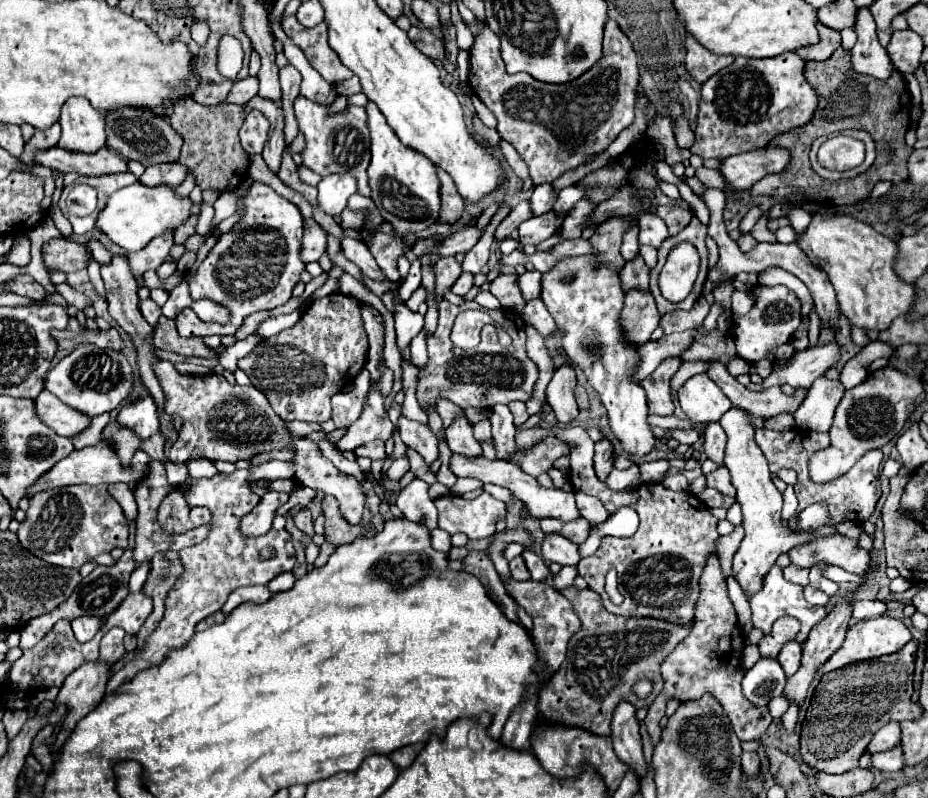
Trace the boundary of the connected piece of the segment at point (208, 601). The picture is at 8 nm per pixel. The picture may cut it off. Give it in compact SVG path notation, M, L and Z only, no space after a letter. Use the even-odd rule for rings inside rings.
M242 469L242 471L234 471L230 475L218 473L212 479L198 479L196 481L190 477L190 479L186 479L186 483L182 483L178 487L178 491L182 491L184 499L190 505L210 509L212 529L202 543L178 551L180 563L184 565L184 573L178 577L176 585L166 595L166 611L164 611L162 621L146 637L142 649L134 655L134 659L128 661L120 671L116 671L110 677L106 693L116 691L120 687L120 683L134 677L138 671L162 663L162 659L166 657L166 653L170 649L178 649L178 647L186 645L186 641L194 635L196 625L204 617L220 611L222 605L226 603L228 595L234 589L238 589L240 585L266 585L276 575L294 569L296 553L294 553L292 537L288 531L270 529L262 537L246 537L240 533L240 519L246 513L250 513L260 501L260 497L250 489L246 477L248 477L248 471ZM266 545L276 547L276 555L272 559L262 561L258 551L260 551L260 547L266 547Z

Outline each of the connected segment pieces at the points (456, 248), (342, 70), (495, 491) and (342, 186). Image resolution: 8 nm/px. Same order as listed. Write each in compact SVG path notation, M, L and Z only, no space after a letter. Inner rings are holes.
M468 227L468 229L456 231L454 235L450 235L448 239L442 241L440 249L436 249L436 251L430 253L430 265L434 267L440 257L458 255L458 253L468 253L468 251L478 243L480 235L482 235L482 233L478 231L478 227Z
M296 15L284 17L282 21L284 33L292 39L296 47L302 49L310 65L328 81L328 83L342 83L352 77L352 71L336 59L336 53L328 45L328 27L326 23L320 23L316 27L304 27L298 23Z
M484 485L484 491L486 493L490 493L492 497L496 497L496 499L500 499L500 501L504 501L504 503L510 503L512 499L514 499L514 495L506 489L506 487L496 487L496 485Z
M328 175L318 185L318 205L328 215L340 215L346 207L350 195L356 193L356 177L354 175Z

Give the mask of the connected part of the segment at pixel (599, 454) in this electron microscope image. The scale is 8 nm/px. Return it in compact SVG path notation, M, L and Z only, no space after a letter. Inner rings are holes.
M608 441L596 443L596 455L594 455L594 471L600 481L606 481L610 475L610 457L608 457Z

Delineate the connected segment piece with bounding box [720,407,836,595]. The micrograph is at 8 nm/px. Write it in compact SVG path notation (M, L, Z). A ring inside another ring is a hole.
M734 407L720 419L720 425L728 435L724 465L728 467L728 471L732 475L732 485L738 489L736 501L742 507L742 513L744 513L744 523L742 525L746 529L746 535L740 543L740 549L734 555L732 571L734 571L734 579L740 583L742 591L746 595L754 595L756 591L760 591L764 575L768 575L770 567L776 563L776 559L782 553L788 553L790 549L812 541L812 537L826 537L830 533L836 533L836 529L826 525L826 527L820 527L812 533L794 533L794 531L790 531L780 519L782 493L774 487L774 483L770 479L766 459L764 459L760 447L756 447L754 427L748 423L748 413L746 411L736 411L736 407Z

